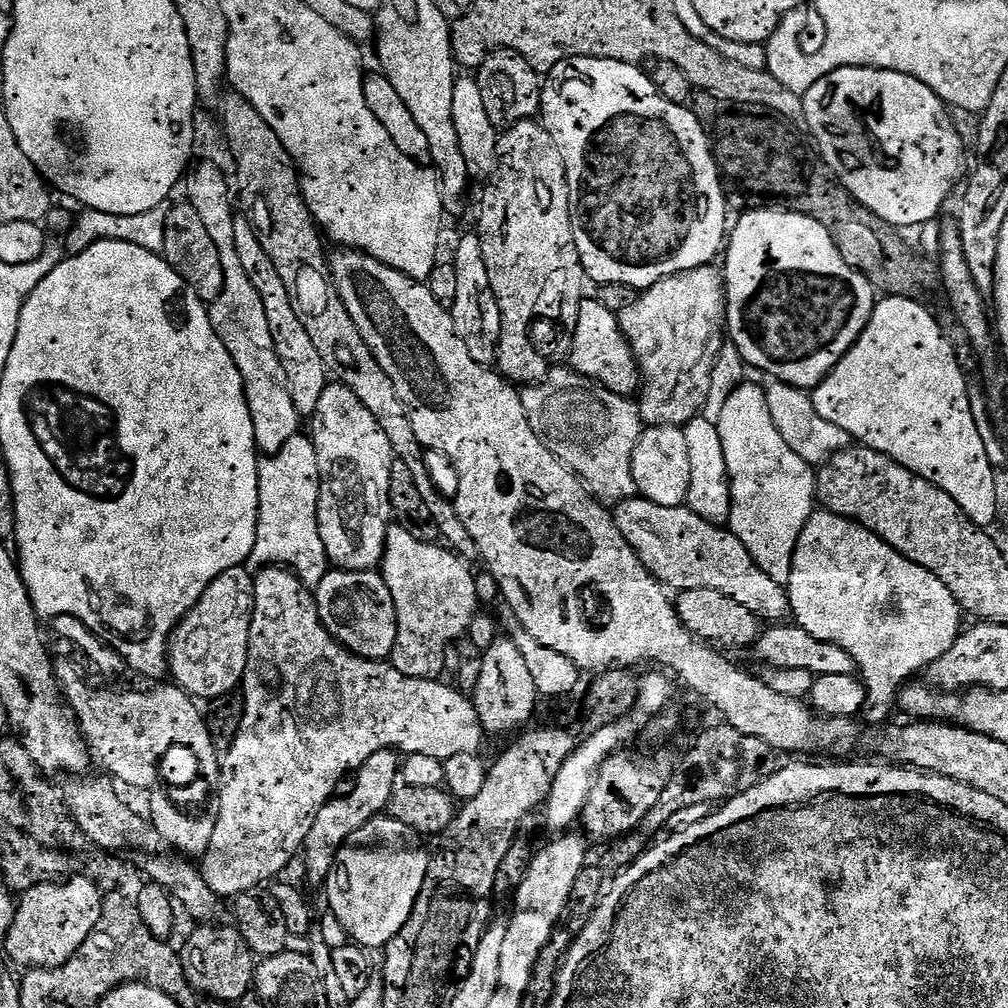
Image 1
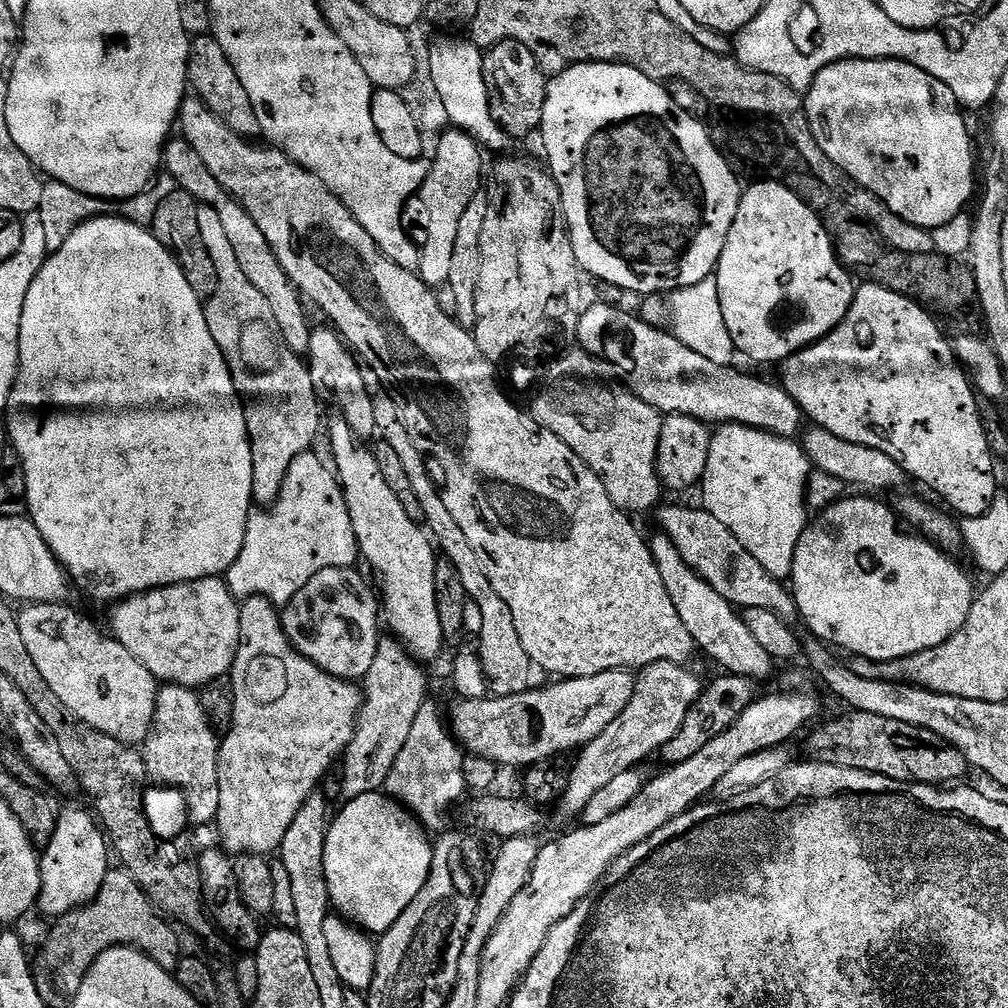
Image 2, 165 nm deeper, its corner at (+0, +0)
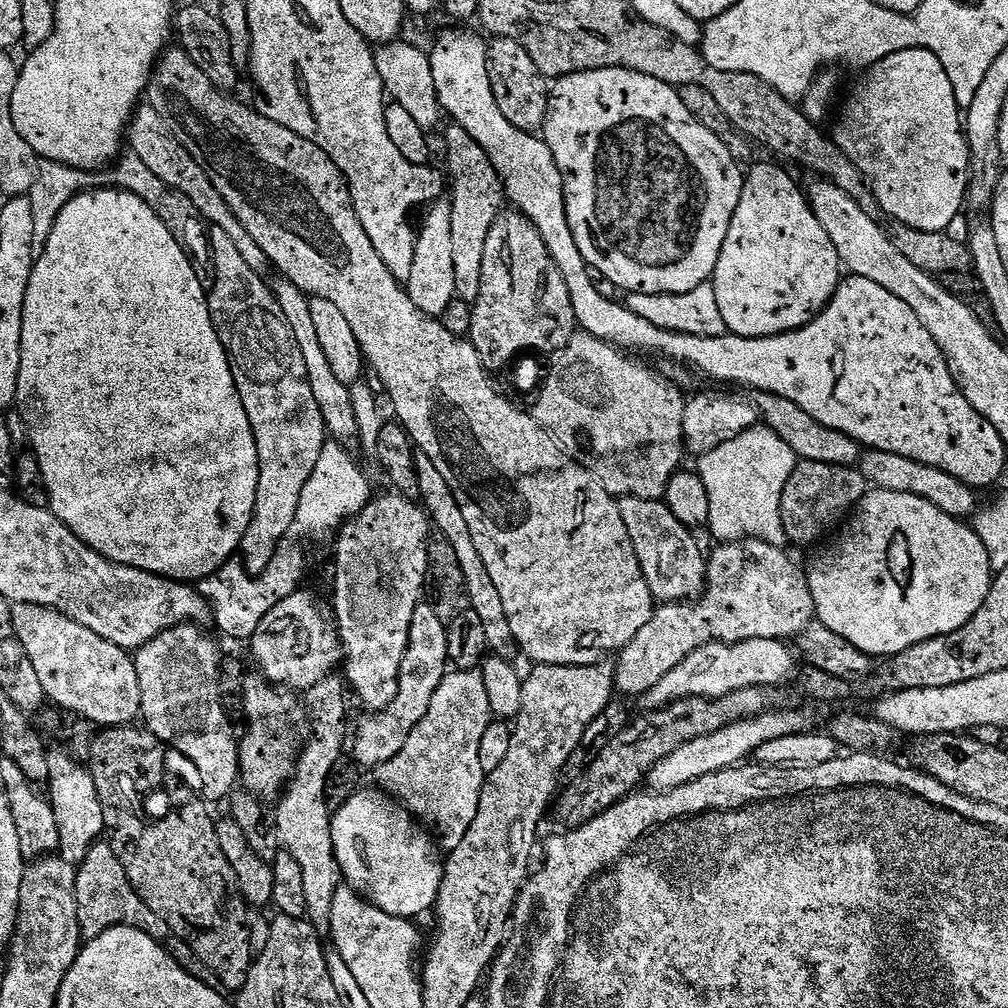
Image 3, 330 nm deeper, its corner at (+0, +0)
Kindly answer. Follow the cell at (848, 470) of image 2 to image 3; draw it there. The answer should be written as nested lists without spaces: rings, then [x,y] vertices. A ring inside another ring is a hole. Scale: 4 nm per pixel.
[[[870,450],[863,455],[862,471],[869,485],[882,490],[894,490],[894,494],[914,494],[914,498],[926,498],[926,502],[934,502],[938,510],[951,516],[968,518],[977,511],[977,489],[966,486],[966,482],[958,482],[958,478],[954,478],[954,474],[946,474],[946,470],[922,466],[922,462],[914,462],[914,458],[902,458],[902,454]]]

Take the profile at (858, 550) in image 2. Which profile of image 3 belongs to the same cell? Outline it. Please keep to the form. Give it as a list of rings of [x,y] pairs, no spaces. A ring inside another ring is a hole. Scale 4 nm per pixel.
[[[881,488],[869,491],[836,538],[829,548],[821,547],[812,565],[806,568],[816,606],[815,619],[873,658],[897,656],[918,642],[945,636],[966,626],[966,622],[978,614],[992,589],[994,573],[990,554],[971,523],[938,510],[938,506],[926,502],[926,498],[914,498],[914,494],[894,494],[894,490]]]

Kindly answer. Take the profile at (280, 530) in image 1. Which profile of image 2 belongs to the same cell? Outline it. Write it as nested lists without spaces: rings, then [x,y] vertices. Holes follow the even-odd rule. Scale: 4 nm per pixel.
[[[306,451],[290,465],[280,497],[267,510],[254,510],[248,516],[244,548],[228,567],[228,589],[241,601],[264,596],[283,606],[322,570],[351,568],[361,559],[354,522],[346,506],[344,490],[333,469]]]

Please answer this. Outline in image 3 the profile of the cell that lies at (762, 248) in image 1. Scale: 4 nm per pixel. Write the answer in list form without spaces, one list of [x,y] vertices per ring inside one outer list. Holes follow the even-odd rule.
[[[760,164],[744,178],[742,198],[738,202],[738,210],[734,210],[734,218],[730,222],[730,230],[726,230],[726,242],[722,242],[722,254],[718,258],[718,266],[714,270],[710,281],[714,295],[718,297],[718,310],[722,310],[722,322],[726,322],[728,332],[733,336],[745,336],[746,338],[766,338],[767,336],[780,336],[783,332],[793,332],[804,328],[816,316],[823,312],[824,307],[831,302],[840,287],[842,279],[842,265],[838,258],[838,250],[834,242],[830,242],[830,234],[822,230],[822,222],[812,212],[808,205],[808,197],[798,185],[792,181],[792,176],[784,168],[776,164]]]

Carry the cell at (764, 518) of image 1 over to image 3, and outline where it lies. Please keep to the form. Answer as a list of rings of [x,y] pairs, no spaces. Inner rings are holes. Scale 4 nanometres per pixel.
[[[757,426],[747,428],[738,438],[730,438],[730,442],[722,442],[718,450],[710,450],[710,454],[699,457],[698,475],[706,486],[706,494],[710,494],[710,518],[707,531],[712,531],[716,542],[735,542],[738,540],[764,540],[777,546],[785,543],[782,526],[782,494],[786,490],[786,482],[790,482],[790,474],[794,474],[798,458],[794,450],[772,428]]]

